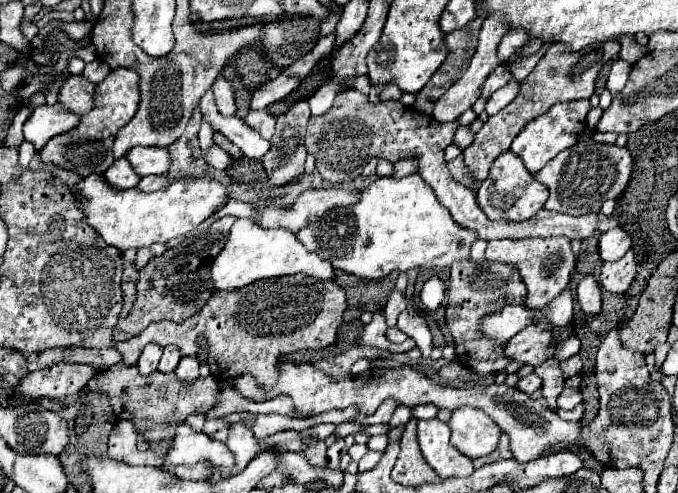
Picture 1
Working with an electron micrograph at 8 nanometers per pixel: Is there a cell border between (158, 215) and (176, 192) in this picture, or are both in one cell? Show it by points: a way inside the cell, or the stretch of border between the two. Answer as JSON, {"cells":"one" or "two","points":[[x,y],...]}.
{"cells":"one","points":[[164,203]]}

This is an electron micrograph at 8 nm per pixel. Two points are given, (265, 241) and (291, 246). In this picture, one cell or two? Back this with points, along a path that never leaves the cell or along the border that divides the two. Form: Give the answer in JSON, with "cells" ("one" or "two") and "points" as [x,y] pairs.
{"cells":"one","points":[[278,246]]}

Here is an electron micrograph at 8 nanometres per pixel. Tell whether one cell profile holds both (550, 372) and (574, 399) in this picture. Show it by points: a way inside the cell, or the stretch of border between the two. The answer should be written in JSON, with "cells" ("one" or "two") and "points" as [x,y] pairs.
{"cells":"two","points":[[558,409],[557,399],[561,394],[561,391],[563,391],[563,389],[566,386]]}

